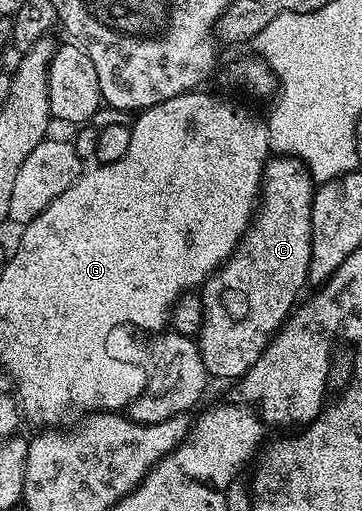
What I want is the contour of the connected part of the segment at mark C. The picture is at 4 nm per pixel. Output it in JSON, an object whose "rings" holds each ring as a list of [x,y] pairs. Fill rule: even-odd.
{"rings":[[[274,156],[267,161],[266,169],[262,172],[260,201],[254,211],[253,218],[250,220],[250,226],[246,229],[246,234],[243,236],[241,242],[238,243],[237,250],[200,287],[202,303],[204,304],[204,324],[200,328],[198,335],[196,335],[196,341],[200,356],[204,360],[204,368],[211,379],[230,378],[229,380],[237,380],[244,377],[256,364],[256,360],[260,360],[260,356],[264,352],[266,345],[274,339],[274,335],[277,334],[282,323],[290,317],[292,311],[295,309],[296,303],[299,301],[299,299],[297,300],[298,293],[301,292],[302,285],[305,287],[308,282],[308,268],[310,267],[310,257],[312,256],[312,216],[310,215],[310,205],[314,203],[315,189],[316,183],[310,176],[310,170],[299,158]]]}

